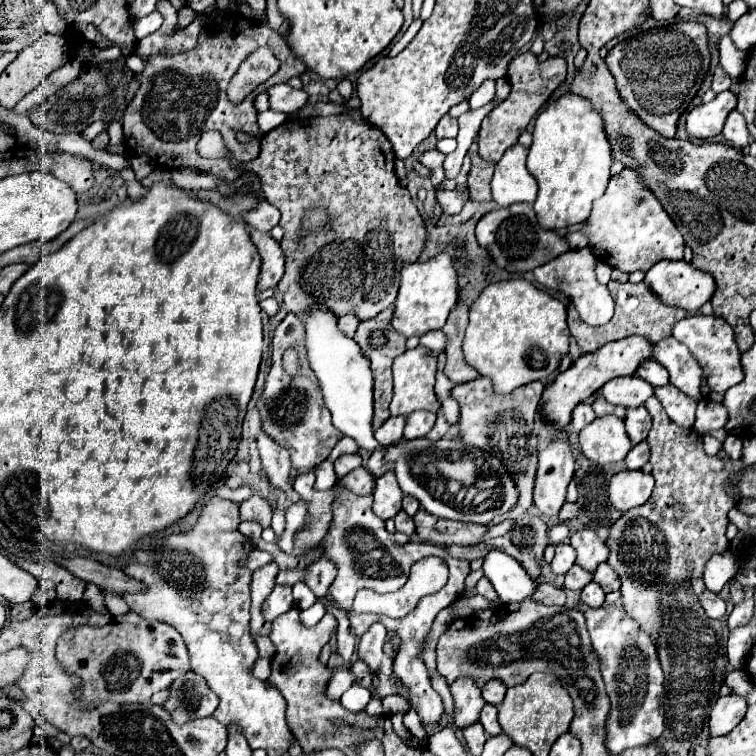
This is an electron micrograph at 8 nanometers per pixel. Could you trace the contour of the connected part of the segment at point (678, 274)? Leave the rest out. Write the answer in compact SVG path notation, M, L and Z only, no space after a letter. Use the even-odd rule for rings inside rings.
M660 261L660 263L656 263L654 267L650 267L646 271L644 285L648 289L652 289L664 305L682 307L688 313L696 313L714 295L714 277L706 271L696 269L694 265L690 265L686 261Z

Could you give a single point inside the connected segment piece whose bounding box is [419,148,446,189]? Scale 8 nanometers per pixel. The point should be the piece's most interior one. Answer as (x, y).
(433, 159)

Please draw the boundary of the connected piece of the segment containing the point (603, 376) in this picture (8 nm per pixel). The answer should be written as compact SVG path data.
M626 337L626 339L620 339L620 341L612 341L612 343L606 343L604 347L600 347L598 351L580 355L566 371L562 371L554 379L554 383L544 387L542 399L540 399L540 403L542 403L540 405L540 415L548 423L554 423L556 429L564 429L570 423L572 409L578 403L582 403L590 395L594 395L610 379L620 377L620 375L636 373L636 365L640 365L648 357L652 357L652 345L644 343L644 339L640 339L640 337Z

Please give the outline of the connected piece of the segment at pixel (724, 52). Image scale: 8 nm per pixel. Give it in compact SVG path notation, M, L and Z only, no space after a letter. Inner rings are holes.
M724 35L722 41L720 41L720 65L726 69L726 73L732 77L732 79L740 79L744 67L746 67L746 53L740 51L730 35Z

